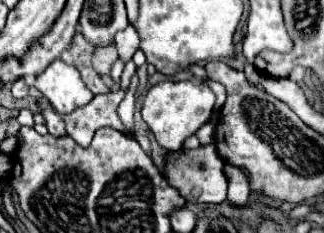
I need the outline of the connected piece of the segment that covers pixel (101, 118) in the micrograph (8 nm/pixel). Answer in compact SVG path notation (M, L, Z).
M130 60L124 66L122 84L120 84L122 88L118 92L110 92L110 94L104 94L104 96L94 96L86 106L80 106L74 112L66 114L64 122L66 122L66 128L68 128L68 136L72 136L80 146L88 146L92 136L94 136L94 132L98 128L104 128L104 126L120 130L122 134L130 134L124 128L116 108L124 100L134 72L136 72L136 66Z

